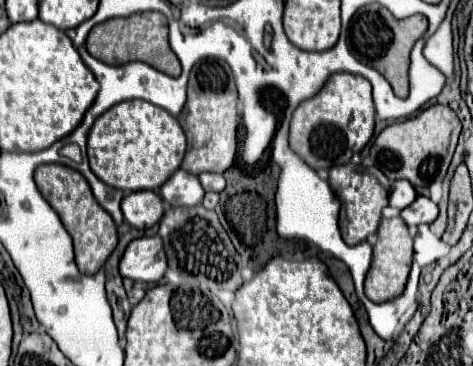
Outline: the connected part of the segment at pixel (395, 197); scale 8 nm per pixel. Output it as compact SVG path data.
M395 180L391 184L391 194L389 194L389 204L403 210L407 208L413 200L417 198L417 192L415 188L407 182L407 180Z

